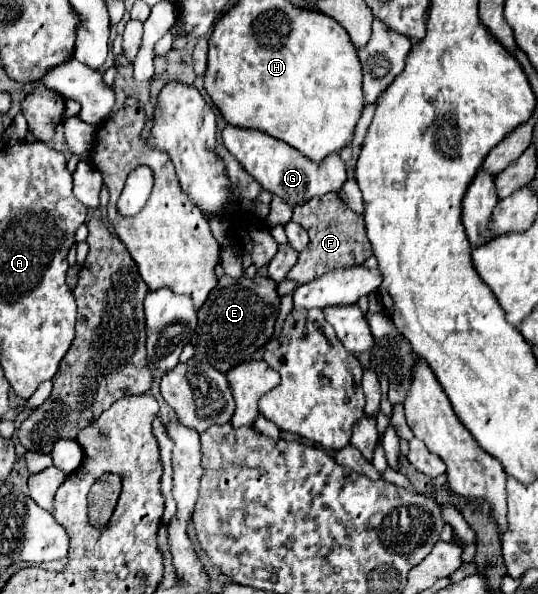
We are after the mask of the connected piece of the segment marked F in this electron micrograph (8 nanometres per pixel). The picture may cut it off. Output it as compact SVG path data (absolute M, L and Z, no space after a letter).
M327 193L323 197L313 197L307 203L293 209L293 221L299 223L309 233L309 247L299 253L299 261L289 271L291 279L297 279L299 283L311 283L319 279L321 275L333 271L333 269L345 269L361 265L367 257L373 255L371 243L365 235L365 223L363 215L349 209L337 193Z

